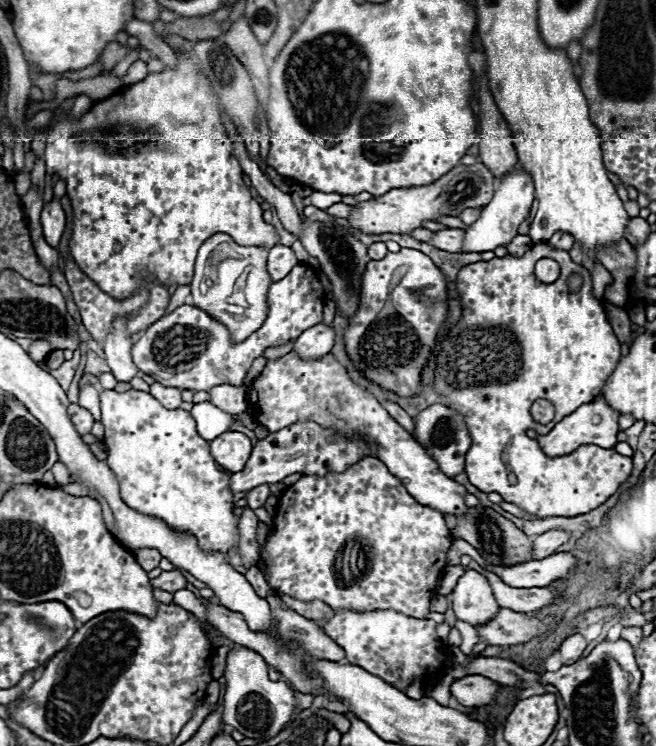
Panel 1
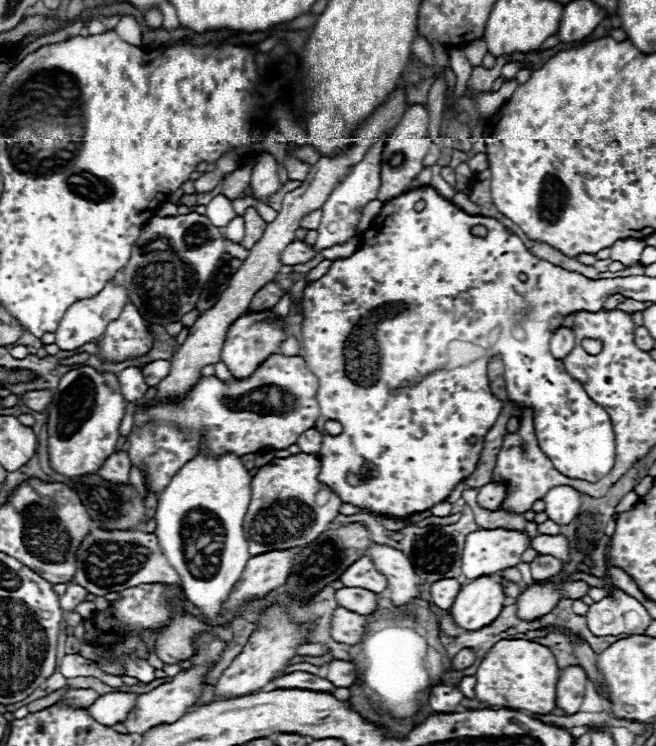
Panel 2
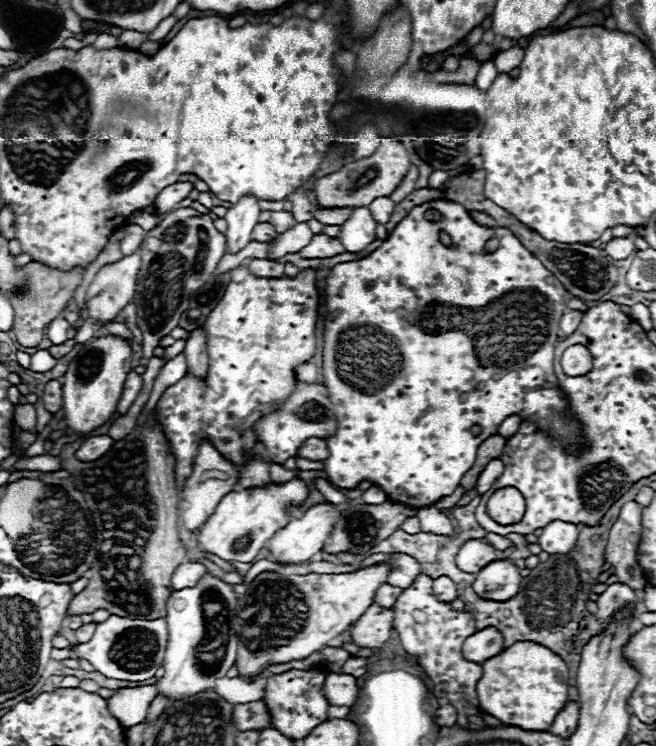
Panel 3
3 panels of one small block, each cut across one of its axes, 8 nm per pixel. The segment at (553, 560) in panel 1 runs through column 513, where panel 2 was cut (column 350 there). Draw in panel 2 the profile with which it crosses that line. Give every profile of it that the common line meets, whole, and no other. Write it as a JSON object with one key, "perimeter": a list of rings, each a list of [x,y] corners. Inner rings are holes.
{"perimeter":[[[362,556],[356,560],[346,572],[340,576],[344,586],[354,586],[354,588],[366,588],[372,592],[382,592],[386,590],[386,576],[382,576],[376,568],[374,562],[368,556]]]}

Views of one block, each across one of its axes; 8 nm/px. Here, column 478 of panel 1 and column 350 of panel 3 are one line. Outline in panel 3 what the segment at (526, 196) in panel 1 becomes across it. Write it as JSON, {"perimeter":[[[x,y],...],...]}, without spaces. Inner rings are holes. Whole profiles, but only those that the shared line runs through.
{"perimeter":[[[358,206],[352,210],[352,216],[346,220],[346,224],[340,226],[338,240],[342,240],[346,252],[360,252],[370,242],[376,240],[374,232],[376,232],[376,222],[368,206]]]}

